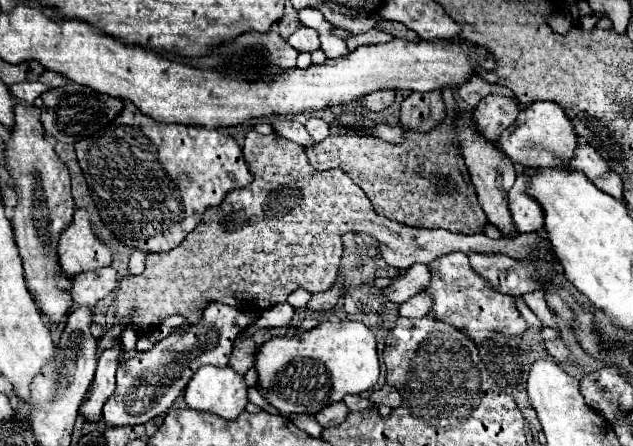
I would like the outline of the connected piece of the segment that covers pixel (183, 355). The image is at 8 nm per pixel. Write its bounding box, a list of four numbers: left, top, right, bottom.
[104,303,256,427]

